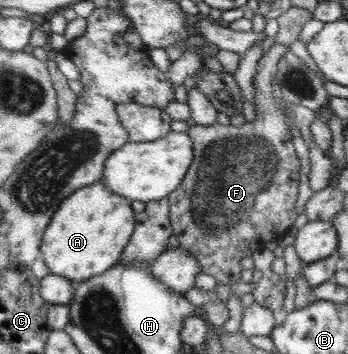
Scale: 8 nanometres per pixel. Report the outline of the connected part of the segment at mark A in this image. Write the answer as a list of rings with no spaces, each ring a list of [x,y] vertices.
[[[100,181],[70,193],[54,210],[41,240],[40,253],[49,274],[80,283],[117,265],[134,231],[134,214],[128,199],[109,191]]]

